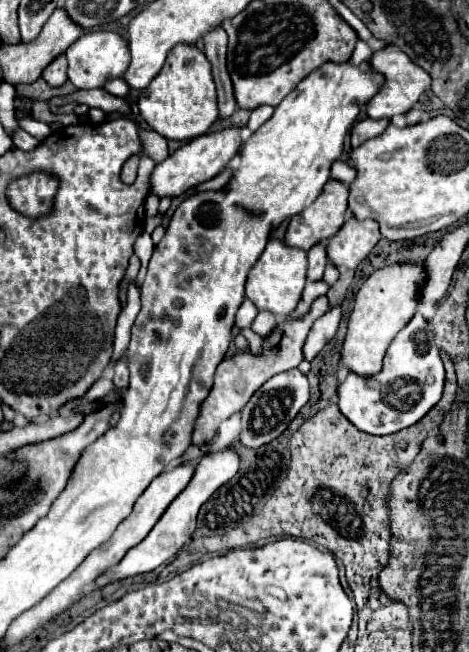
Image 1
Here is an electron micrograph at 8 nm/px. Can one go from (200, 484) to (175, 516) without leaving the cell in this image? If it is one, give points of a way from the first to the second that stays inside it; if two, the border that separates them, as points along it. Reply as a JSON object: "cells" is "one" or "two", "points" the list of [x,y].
{"cells":"one","points":[[186,500]]}

